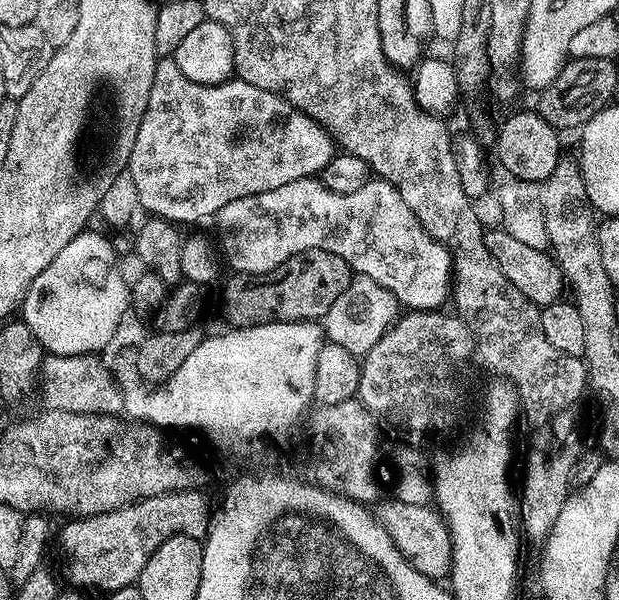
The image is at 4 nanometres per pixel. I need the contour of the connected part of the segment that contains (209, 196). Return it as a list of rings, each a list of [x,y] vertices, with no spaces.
[[[161,59],[157,62],[155,79],[151,79],[151,95],[147,95],[147,111],[143,111],[143,119],[139,123],[139,135],[135,135],[135,147],[131,147],[128,173],[135,179],[135,187],[139,191],[140,208],[146,214],[162,217],[182,226],[193,225],[196,221],[216,218],[217,212],[234,199],[243,199],[247,195],[255,195],[263,191],[275,191],[275,187],[283,187],[283,183],[295,183],[295,179],[317,177],[321,169],[327,166],[335,154],[335,138],[329,130],[321,124],[312,113],[305,113],[302,109],[271,91],[263,91],[259,87],[251,87],[251,83],[230,79],[218,85],[200,85],[191,83],[183,71],[171,59]]]

